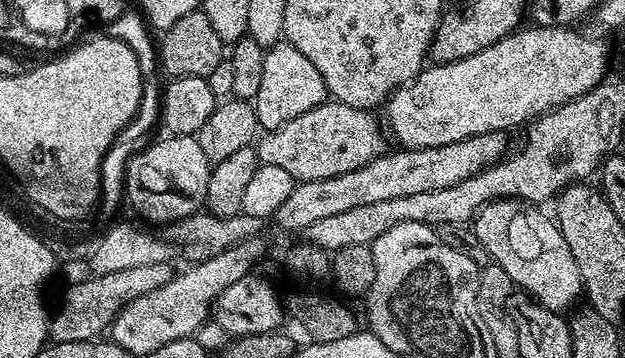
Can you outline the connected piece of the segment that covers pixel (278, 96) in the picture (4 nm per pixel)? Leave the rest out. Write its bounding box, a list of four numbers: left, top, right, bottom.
[252,42,327,129]

